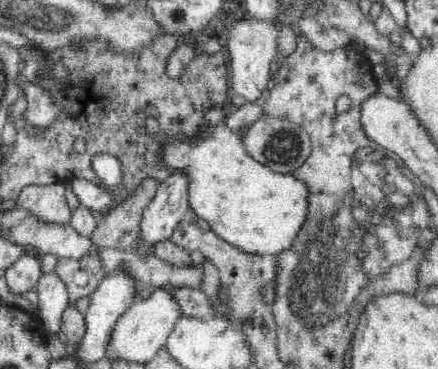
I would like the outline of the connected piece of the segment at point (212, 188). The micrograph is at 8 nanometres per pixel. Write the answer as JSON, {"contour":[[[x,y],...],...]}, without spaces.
{"contour":[[[230,100],[225,101],[222,104],[223,108],[223,121],[219,121],[217,125],[213,125],[210,128],[205,128],[197,139],[187,137],[187,139],[175,139],[174,141],[163,140],[160,143],[159,158],[160,162],[163,163],[164,168],[169,172],[169,174],[183,174],[187,180],[189,180],[189,185],[187,185],[187,199],[189,200],[188,209],[194,213],[197,219],[203,219],[209,225],[211,232],[221,237],[227,244],[233,245],[235,248],[251,255],[275,255],[281,253],[284,250],[290,249],[292,242],[296,239],[296,234],[301,230],[301,225],[305,221],[305,215],[307,215],[307,186],[299,180],[295,180],[292,174],[282,174],[271,171],[271,168],[255,161],[249,154],[247,150],[243,147],[243,142],[241,142],[241,137],[238,133],[231,131],[225,124],[225,119],[227,115],[233,112],[237,107],[231,104]]]}

